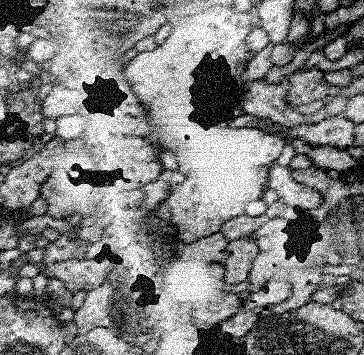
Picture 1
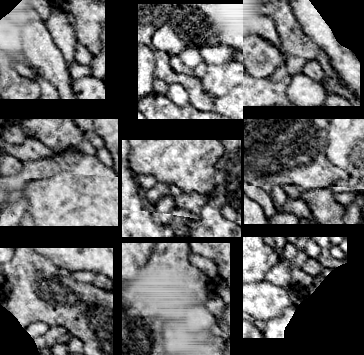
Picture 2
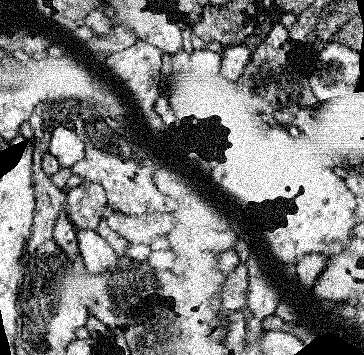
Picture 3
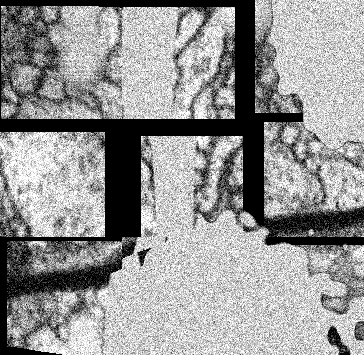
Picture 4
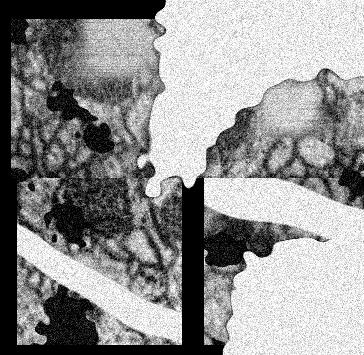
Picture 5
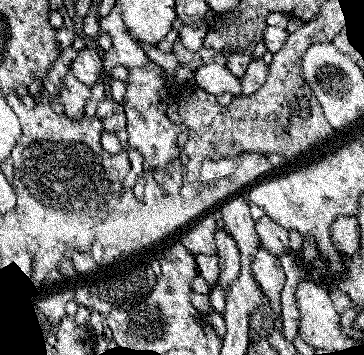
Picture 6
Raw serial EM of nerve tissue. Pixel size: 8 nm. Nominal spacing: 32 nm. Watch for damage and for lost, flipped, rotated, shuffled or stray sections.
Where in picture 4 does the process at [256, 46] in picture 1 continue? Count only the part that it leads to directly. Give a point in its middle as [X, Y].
[53, 89]

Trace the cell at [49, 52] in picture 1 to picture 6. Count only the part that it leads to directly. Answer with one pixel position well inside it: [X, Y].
[274, 37]

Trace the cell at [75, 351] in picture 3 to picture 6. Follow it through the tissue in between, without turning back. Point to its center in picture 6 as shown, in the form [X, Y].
[75, 345]

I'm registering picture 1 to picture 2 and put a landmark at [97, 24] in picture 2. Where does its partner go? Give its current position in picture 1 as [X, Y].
[319, 192]

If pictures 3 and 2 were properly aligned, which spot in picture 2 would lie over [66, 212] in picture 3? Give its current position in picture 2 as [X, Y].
[272, 41]

